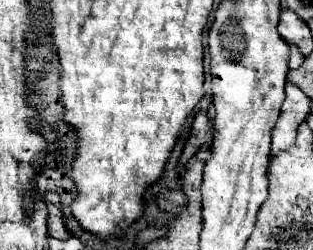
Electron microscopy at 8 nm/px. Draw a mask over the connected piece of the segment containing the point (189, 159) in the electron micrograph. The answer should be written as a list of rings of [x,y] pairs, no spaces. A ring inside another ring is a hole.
[[[197,111],[195,119],[193,119],[193,131],[187,139],[187,145],[183,147],[181,159],[179,159],[179,167],[189,167],[193,163],[193,159],[197,157],[199,149],[203,147],[211,147],[215,139],[215,129],[211,125],[211,117],[207,111]]]

